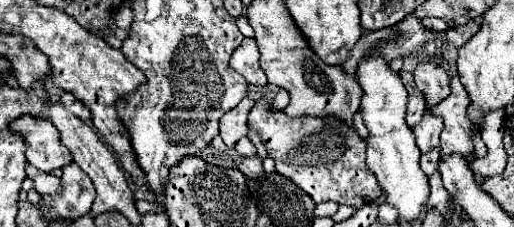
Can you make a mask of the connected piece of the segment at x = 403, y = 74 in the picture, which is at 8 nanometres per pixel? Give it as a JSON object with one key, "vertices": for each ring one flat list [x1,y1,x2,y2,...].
{"vertices":[[399,71,399,77,409,93,409,103,407,103,407,125,409,127,415,127,417,121,421,121,423,113,425,113,425,95,421,93,421,89,415,87,415,81,413,81,413,75,407,73,407,71]]}

